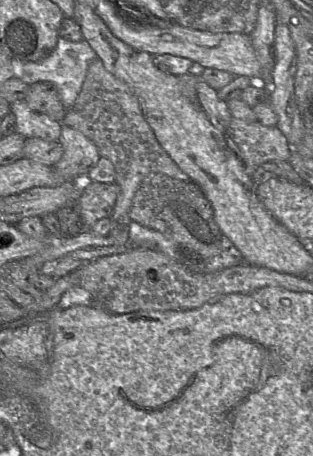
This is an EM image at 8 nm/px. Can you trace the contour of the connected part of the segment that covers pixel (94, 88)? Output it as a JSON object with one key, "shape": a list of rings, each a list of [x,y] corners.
{"shape":[[[99,57],[89,64],[80,94],[74,105],[66,111],[62,123],[78,130],[94,142],[100,157],[109,159],[115,168],[115,183],[119,192],[110,216],[111,229],[108,235],[117,244],[123,245],[129,240],[129,225],[132,221],[129,211],[135,192],[146,176],[162,173],[171,178],[191,182],[189,176],[158,142],[132,89],[110,73]]]}

